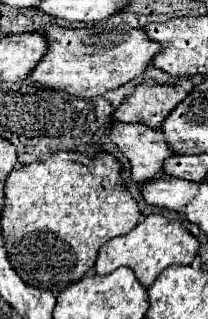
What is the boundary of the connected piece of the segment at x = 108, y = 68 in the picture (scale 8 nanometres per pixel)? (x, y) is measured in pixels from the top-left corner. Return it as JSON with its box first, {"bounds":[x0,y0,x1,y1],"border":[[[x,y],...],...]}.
{"bounds":[28,23,160,97],"border":[[[52,23],[42,27],[42,33],[48,39],[48,51],[42,61],[28,75],[30,85],[36,89],[56,89],[66,91],[74,97],[96,97],[104,95],[110,89],[116,89],[136,75],[140,75],[150,61],[154,59],[160,45],[150,41],[142,29],[128,25],[118,25],[116,29],[106,29],[92,33],[86,29],[64,29]]]}

